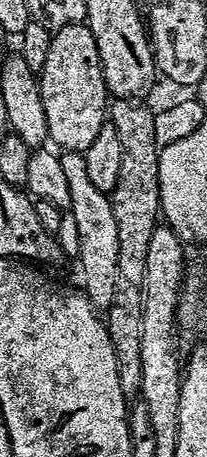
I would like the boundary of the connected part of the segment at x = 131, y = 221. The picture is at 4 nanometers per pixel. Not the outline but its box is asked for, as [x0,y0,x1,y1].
[108,99,161,362]

